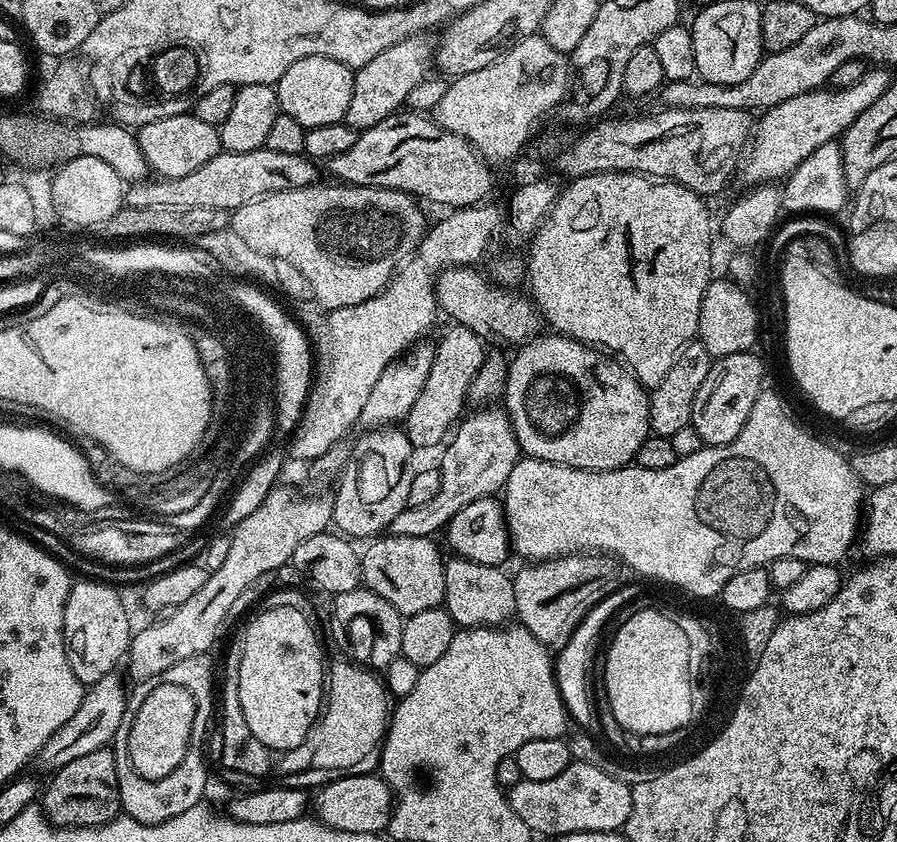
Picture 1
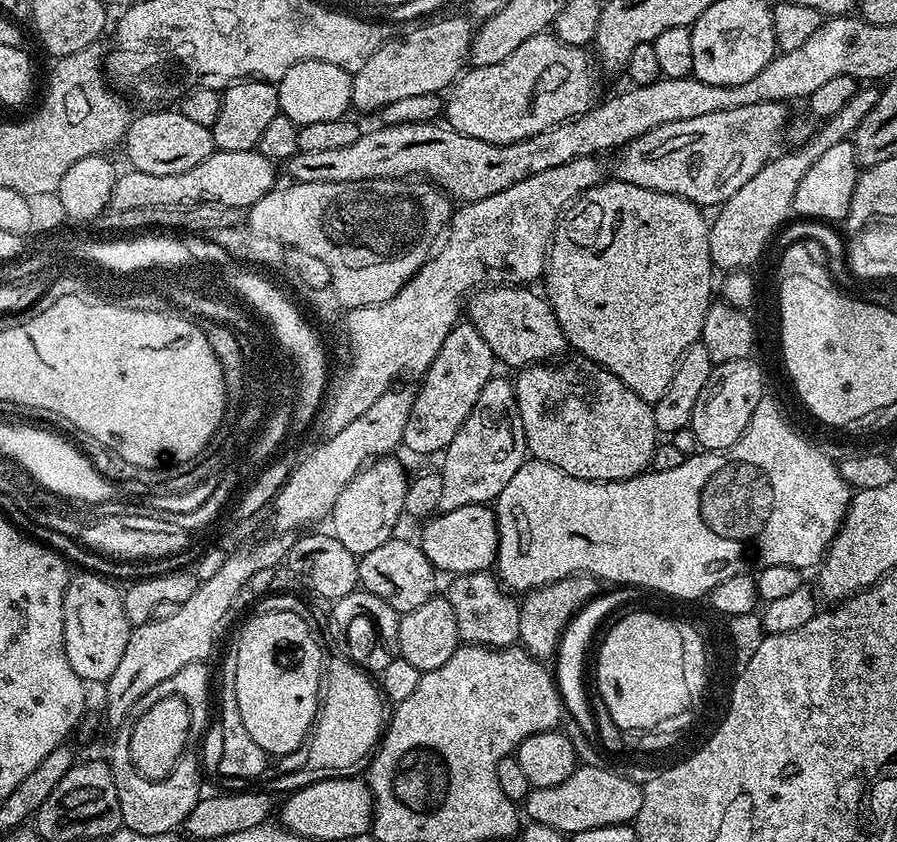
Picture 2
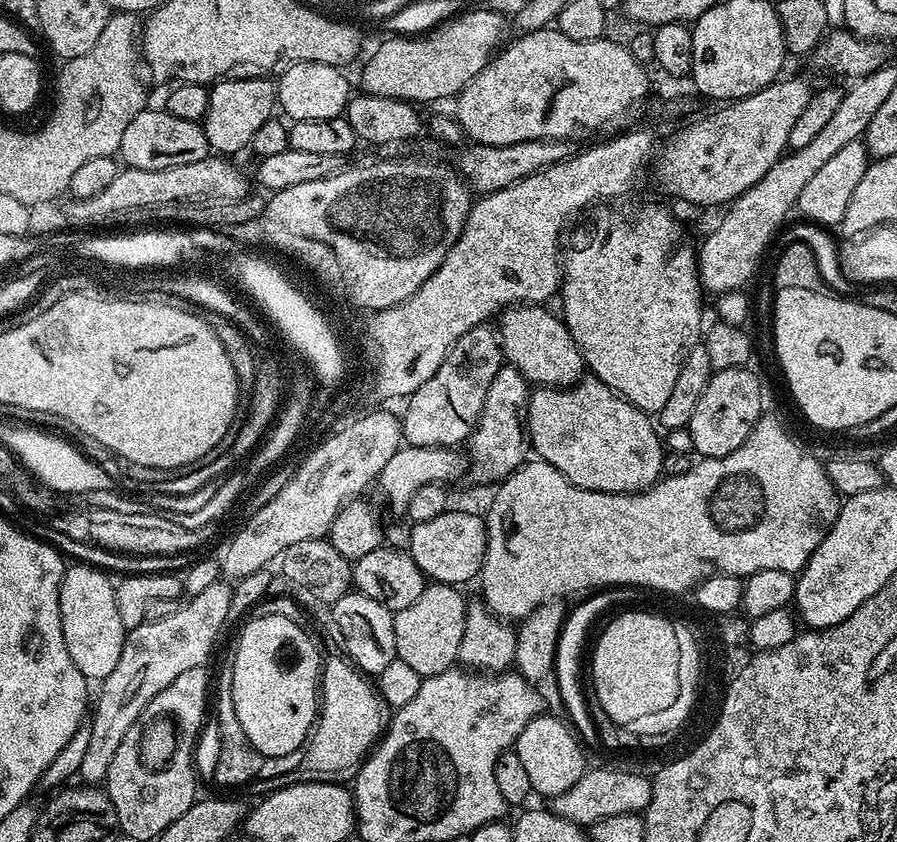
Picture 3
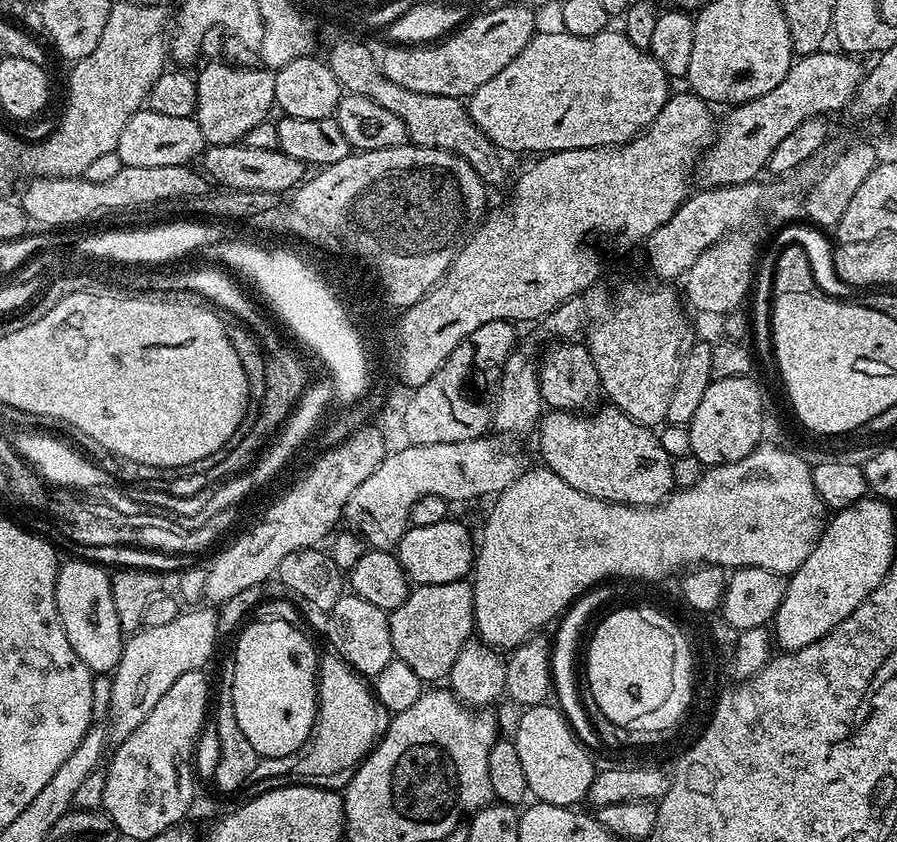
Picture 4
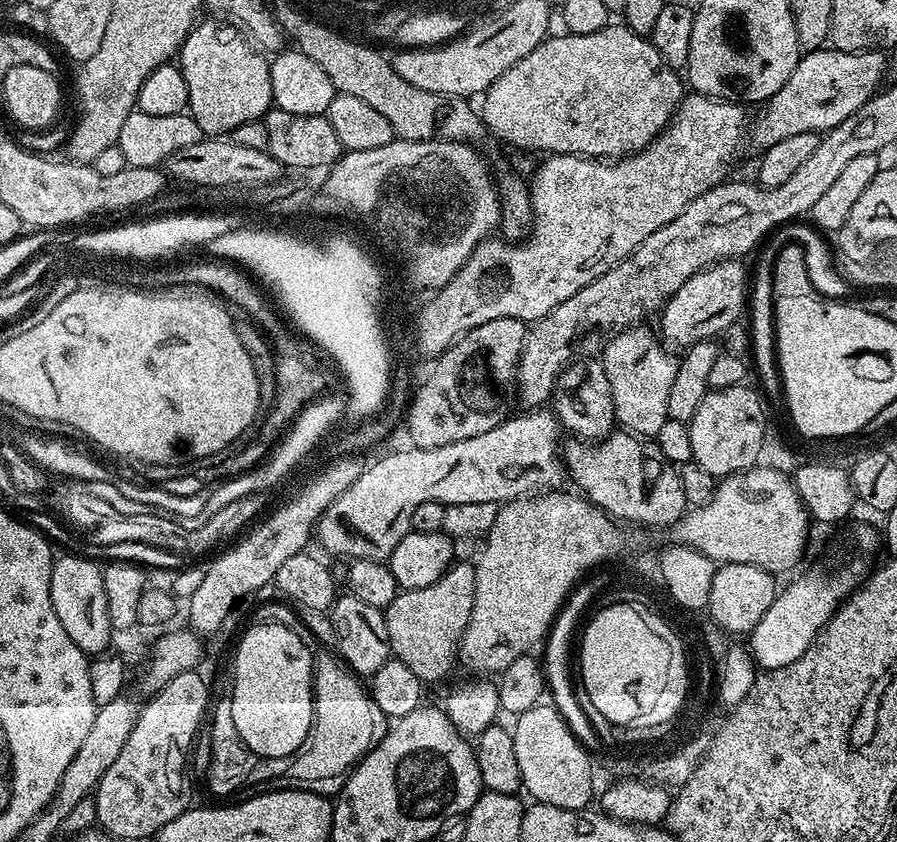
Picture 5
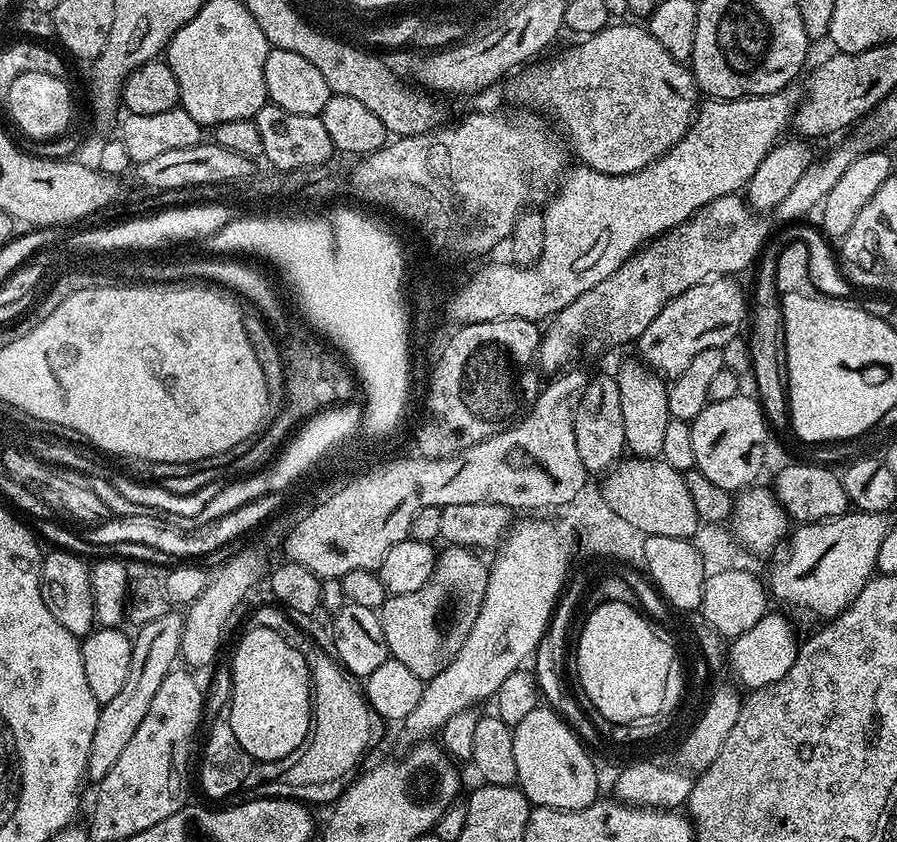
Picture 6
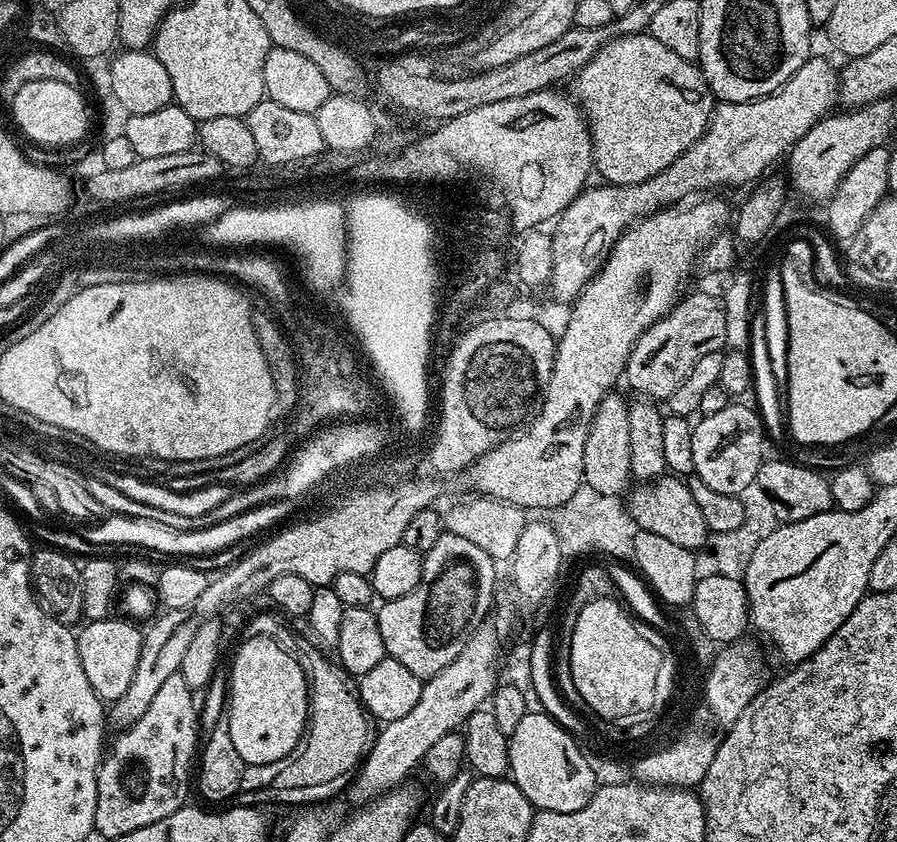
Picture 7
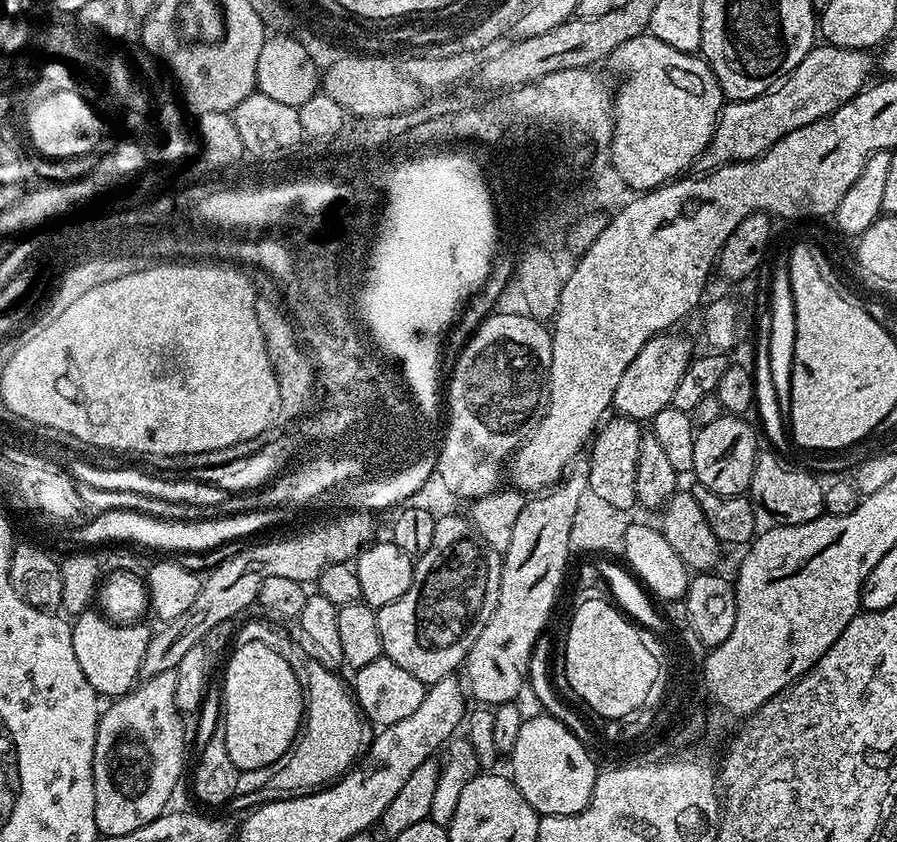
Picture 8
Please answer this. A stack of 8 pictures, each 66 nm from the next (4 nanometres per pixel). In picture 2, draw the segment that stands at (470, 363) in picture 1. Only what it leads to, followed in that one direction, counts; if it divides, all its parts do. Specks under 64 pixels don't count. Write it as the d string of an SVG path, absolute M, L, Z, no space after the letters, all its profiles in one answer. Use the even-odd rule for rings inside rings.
M458 322L446 334L446 342L442 342L442 350L430 362L419 381L420 389L415 389L412 397L412 409L406 421L403 447L417 452L420 456L428 456L431 452L443 453L450 446L454 434L462 430L462 422L474 410L474 402L478 402L478 394L482 394L482 386L497 371L496 355L486 346L486 338L478 334L478 330L467 322Z

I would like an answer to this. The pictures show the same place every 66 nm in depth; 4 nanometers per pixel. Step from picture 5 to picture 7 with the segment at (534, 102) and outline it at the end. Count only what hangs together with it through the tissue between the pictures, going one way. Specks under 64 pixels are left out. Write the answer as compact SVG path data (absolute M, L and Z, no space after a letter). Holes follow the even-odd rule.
M648 32L618 36L603 44L594 58L571 77L571 84L571 95L580 105L580 111L588 122L588 133L592 136L595 171L598 176L600 172L601 181L609 184L638 184L666 170L666 166L702 138L714 111L712 91L699 67L693 61L678 58L674 50L666 50L666 46Z

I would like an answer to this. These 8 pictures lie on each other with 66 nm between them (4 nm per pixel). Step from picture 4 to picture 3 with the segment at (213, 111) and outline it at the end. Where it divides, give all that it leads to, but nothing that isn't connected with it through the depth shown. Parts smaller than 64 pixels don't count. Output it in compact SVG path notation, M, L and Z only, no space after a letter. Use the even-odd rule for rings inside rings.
M225 78L223 80L217 80L215 84L211 85L208 94L208 109L204 115L202 121L202 127L206 134L206 142L209 149L213 153L219 154L224 158L235 157L235 152L240 152L249 147L254 138L256 131L266 123L266 121L273 119L274 113L278 108L278 88L275 83L272 84L271 79L260 78L264 80L236 80L240 78Z

